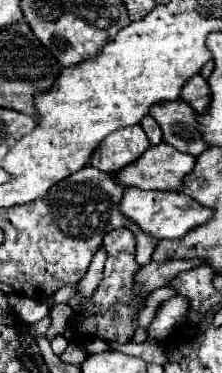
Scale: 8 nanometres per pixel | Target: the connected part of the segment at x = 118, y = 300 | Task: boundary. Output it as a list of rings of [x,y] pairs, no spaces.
[[[114,229],[104,237],[104,249],[108,253],[106,265],[104,265],[104,277],[90,299],[76,293],[68,305],[74,309],[74,317],[70,321],[70,329],[74,337],[78,337],[78,343],[88,343],[94,339],[106,339],[116,343],[126,343],[132,339],[136,327],[138,327],[138,313],[144,307],[146,297],[140,297],[134,293],[134,277],[140,269],[136,263],[136,239],[130,229]]]

